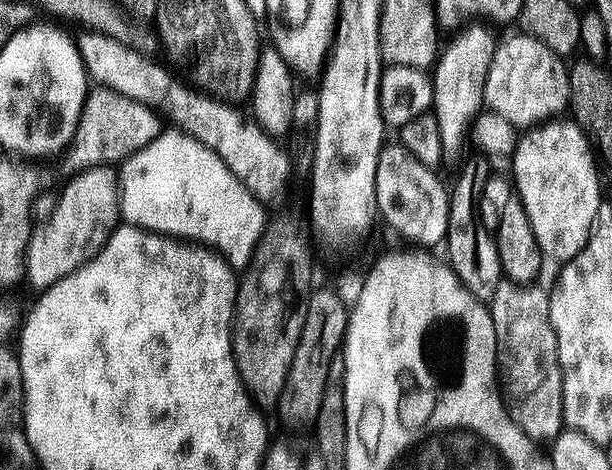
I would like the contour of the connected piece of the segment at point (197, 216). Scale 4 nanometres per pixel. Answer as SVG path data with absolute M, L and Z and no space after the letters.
M161 132L148 146L144 146L140 150L137 150L136 153L129 155L123 163L122 167L124 167L124 174L122 170L122 185L120 187L120 213L123 221L129 226L139 226L142 230L159 232L165 236L179 236L184 240L199 240L201 243L212 245L213 247L226 252L227 257L232 260L240 257L243 259L245 256L251 255L252 247L255 246L256 241L260 238L260 233L264 230L266 221L265 207L257 202L256 197L244 187L244 184L240 179L234 177L230 172L228 165L226 165L213 150L208 149L207 146L201 144L201 142L197 142L196 139L186 133L171 133L172 134Z

